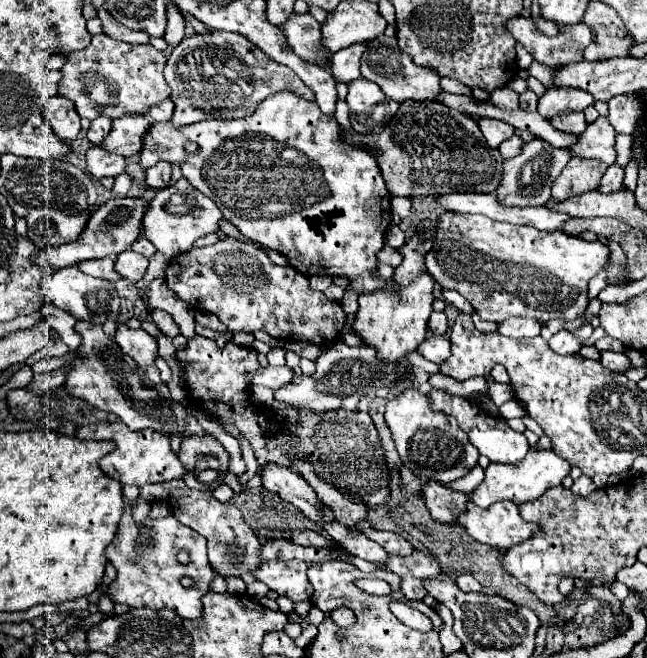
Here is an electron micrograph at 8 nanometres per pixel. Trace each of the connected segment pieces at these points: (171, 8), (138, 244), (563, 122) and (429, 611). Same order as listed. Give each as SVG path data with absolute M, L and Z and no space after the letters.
M167 3L167 31L165 31L165 41L169 45L169 51L185 37L185 15L175 7L173 3Z
M145 237L137 239L137 241L131 245L131 249L133 249L133 251L137 251L137 253L141 253L141 255L145 255L147 259L155 253L155 245L151 245L151 241L147 241Z
M571 111L571 115L559 115L559 119L551 119L551 125L555 129L559 129L559 131L575 133L575 135L581 135L585 131L585 127L587 127L585 117L579 111Z
M409 601L407 605L411 605L413 609L419 609L423 615L427 615L427 617L433 621L433 625L435 625L435 627L441 627L441 619L439 619L439 615L437 615L437 611L435 611L433 607L425 605L423 601Z

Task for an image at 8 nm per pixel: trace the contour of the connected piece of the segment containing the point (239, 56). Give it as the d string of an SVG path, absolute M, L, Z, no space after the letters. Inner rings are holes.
M209 31L207 35L187 35L167 57L165 65L165 81L171 87L171 101L175 103L175 113L171 123L175 127L183 127L203 119L243 119L255 113L261 101L269 95L289 89L305 99L315 99L314 93L305 86L301 79L285 65L275 63L259 47L251 41L243 39L243 35L235 35L233 31Z

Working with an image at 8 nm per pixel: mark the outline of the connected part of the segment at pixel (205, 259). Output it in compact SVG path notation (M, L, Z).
M225 237L215 245L193 247L171 259L165 281L195 311L209 311L219 317L231 331L267 331L281 341L311 341L317 345L331 343L345 325L345 313L339 303L329 301L323 293L311 291L309 279L293 267L275 265L269 255L255 247Z

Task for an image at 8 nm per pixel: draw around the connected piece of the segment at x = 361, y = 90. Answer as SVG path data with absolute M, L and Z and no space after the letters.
M363 77L355 79L355 83L349 83L347 103L351 125L357 133L379 133L399 109L399 103L387 99L383 91L379 91L377 83L371 83Z

